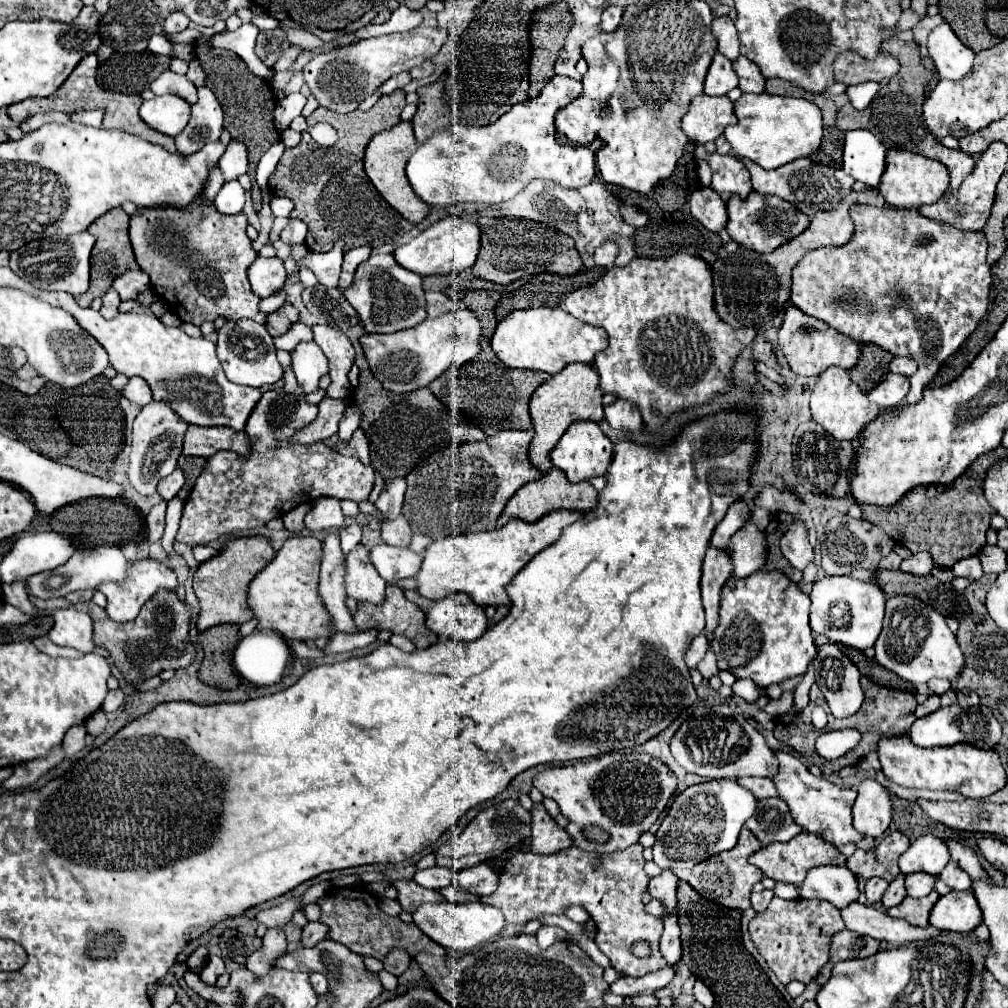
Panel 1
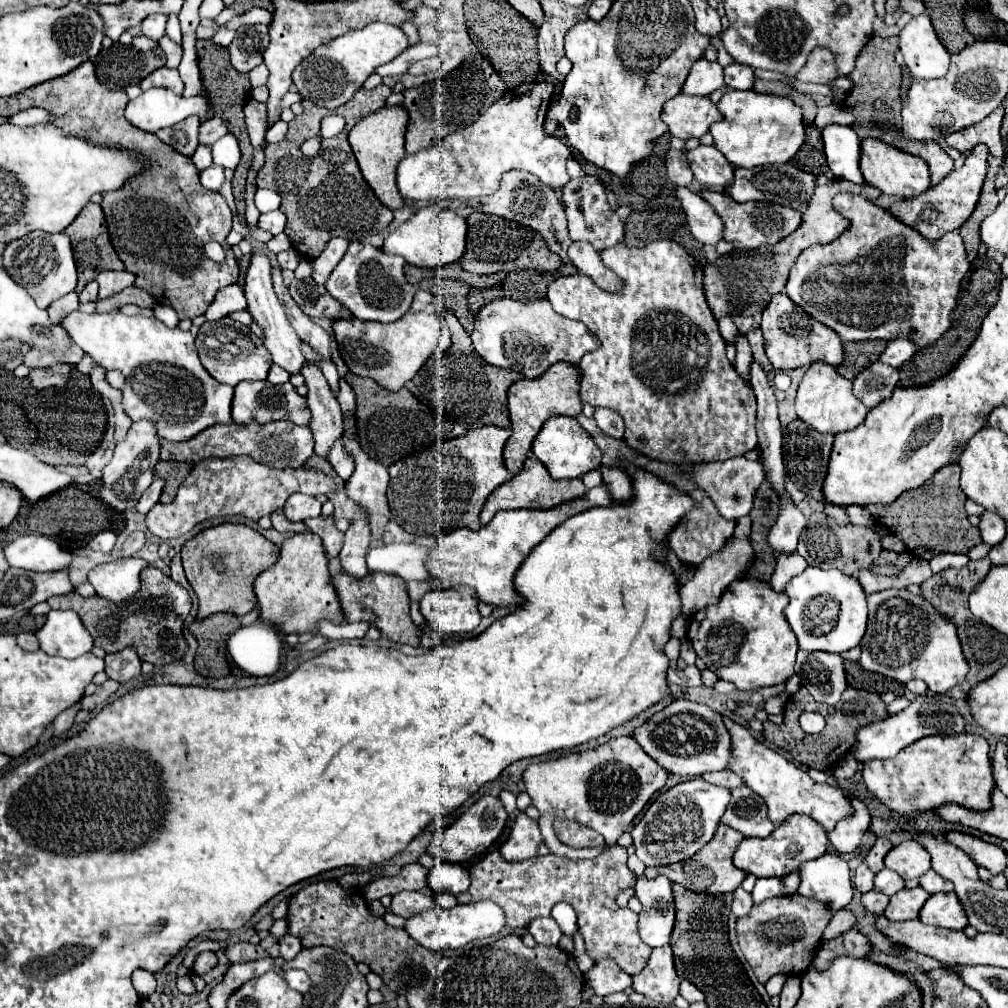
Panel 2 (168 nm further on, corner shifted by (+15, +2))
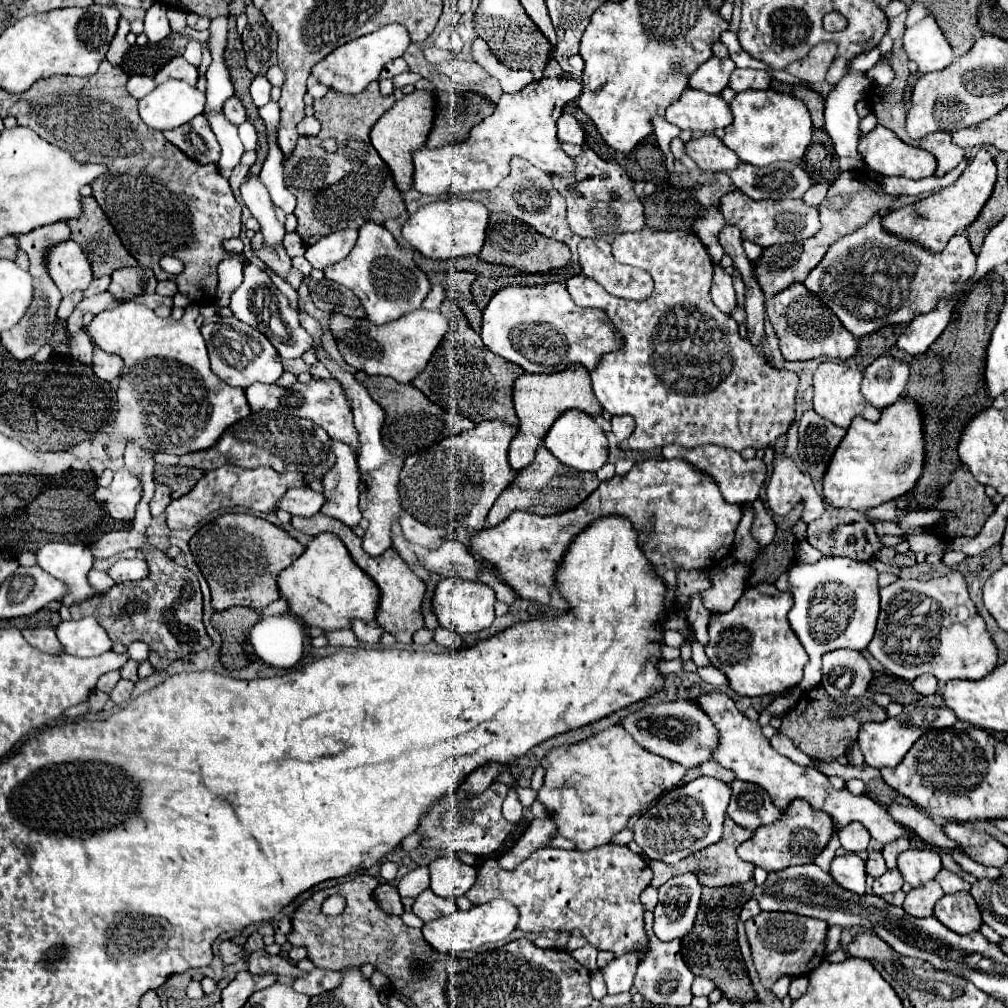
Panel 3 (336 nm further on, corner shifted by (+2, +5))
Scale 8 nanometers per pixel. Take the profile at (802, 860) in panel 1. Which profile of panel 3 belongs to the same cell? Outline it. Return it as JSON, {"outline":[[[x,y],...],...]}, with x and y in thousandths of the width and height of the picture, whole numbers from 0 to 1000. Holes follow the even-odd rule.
{"outline":[[[791,793],[785,797],[785,801],[779,803],[775,814],[767,818],[757,818],[753,820],[743,834],[739,834],[733,842],[731,848],[737,854],[743,854],[759,864],[775,864],[785,858],[799,858],[807,856],[807,852],[820,840],[820,836],[826,830],[826,813],[818,805],[809,805],[799,797],[797,793]]]}

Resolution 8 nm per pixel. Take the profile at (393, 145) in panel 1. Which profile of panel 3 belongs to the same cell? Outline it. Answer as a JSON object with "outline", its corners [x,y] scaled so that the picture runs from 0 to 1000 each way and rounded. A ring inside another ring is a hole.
{"outline":[[[410,90],[384,108],[368,128],[368,142],[374,148],[376,156],[386,164],[392,186],[400,191],[408,188],[410,182],[410,160],[408,154],[422,144],[422,138],[430,122],[430,94],[424,90]]]}

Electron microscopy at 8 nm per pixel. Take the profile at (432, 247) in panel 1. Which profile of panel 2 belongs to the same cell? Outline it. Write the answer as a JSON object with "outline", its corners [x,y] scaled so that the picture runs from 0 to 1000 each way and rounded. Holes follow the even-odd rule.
{"outline":[[[433,202],[417,206],[409,216],[405,216],[399,224],[395,224],[381,238],[379,248],[383,252],[395,252],[409,264],[433,266],[440,262],[448,262],[458,256],[462,246],[462,218],[454,214],[446,206],[437,206]]]}

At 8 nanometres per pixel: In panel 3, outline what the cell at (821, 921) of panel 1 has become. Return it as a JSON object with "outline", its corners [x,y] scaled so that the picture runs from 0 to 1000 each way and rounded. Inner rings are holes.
{"outline":[[[765,904],[753,906],[751,910],[739,914],[739,922],[747,945],[747,955],[759,981],[765,981],[775,967],[801,967],[818,951],[820,916],[814,912],[797,910],[791,906]]]}

